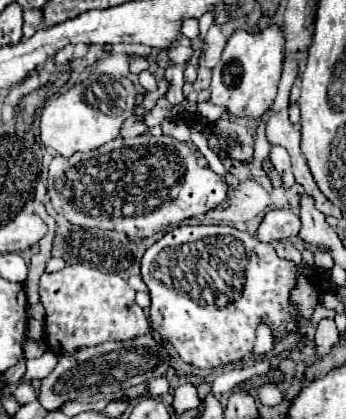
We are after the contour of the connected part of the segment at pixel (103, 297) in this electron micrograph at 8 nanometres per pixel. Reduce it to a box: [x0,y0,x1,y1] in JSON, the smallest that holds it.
[40,261,150,355]

